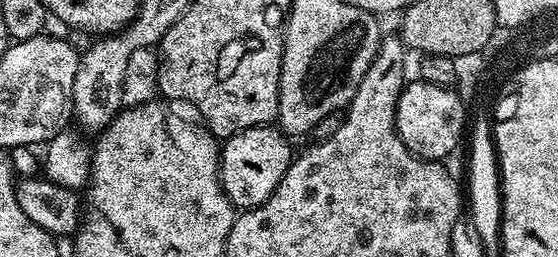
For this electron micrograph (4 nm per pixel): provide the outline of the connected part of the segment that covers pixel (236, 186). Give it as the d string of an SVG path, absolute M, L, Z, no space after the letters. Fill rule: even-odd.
M268 124L242 130L240 134L232 134L230 138L222 143L221 181L223 191L227 193L227 198L231 201L232 206L236 208L250 208L252 206L260 206L265 200L269 200L269 196L275 191L277 184L281 184L285 172L291 167L293 161L291 146L286 141L290 142L282 130Z

